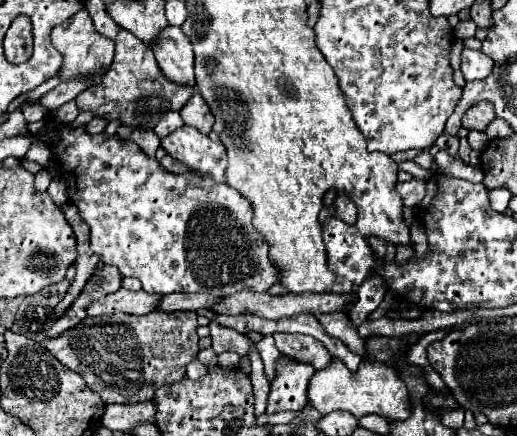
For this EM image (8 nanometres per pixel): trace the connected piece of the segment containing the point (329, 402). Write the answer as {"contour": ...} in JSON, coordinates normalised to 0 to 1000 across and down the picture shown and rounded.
{"contour":[[[644,821],[632,844],[609,849],[594,904],[598,927],[621,950],[636,950],[644,940],[671,940],[687,959],[698,959],[706,950],[733,950],[752,963],[783,963],[795,950],[787,885],[768,862],[768,849],[741,830],[698,826],[691,853],[679,853],[656,821]]]}

